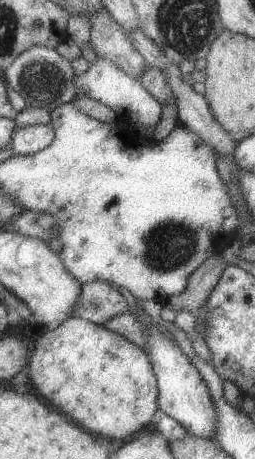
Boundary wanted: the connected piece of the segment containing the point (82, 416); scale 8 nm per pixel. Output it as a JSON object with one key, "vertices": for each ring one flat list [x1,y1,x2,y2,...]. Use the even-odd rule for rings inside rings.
{"vertices":[[69,316,39,336,29,358,29,382,71,420,107,438,135,436,159,410,157,378,147,352,101,324]]}

